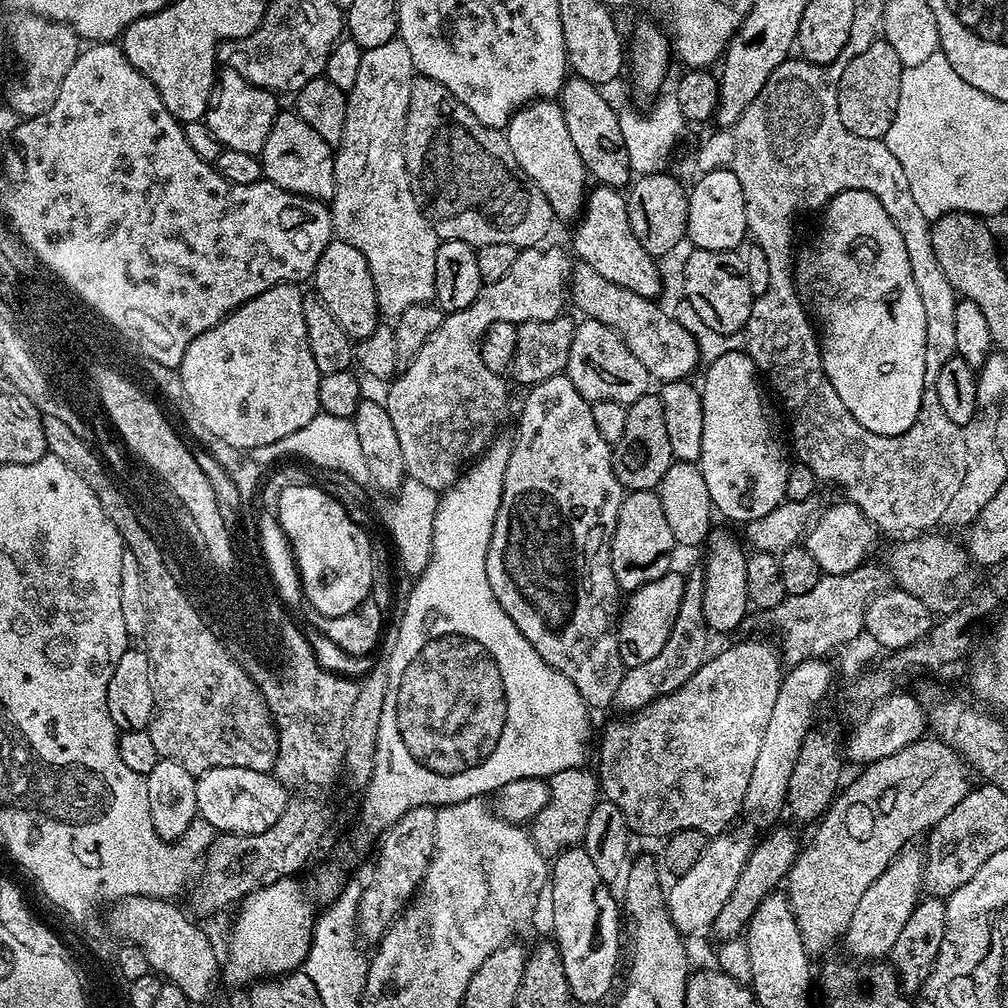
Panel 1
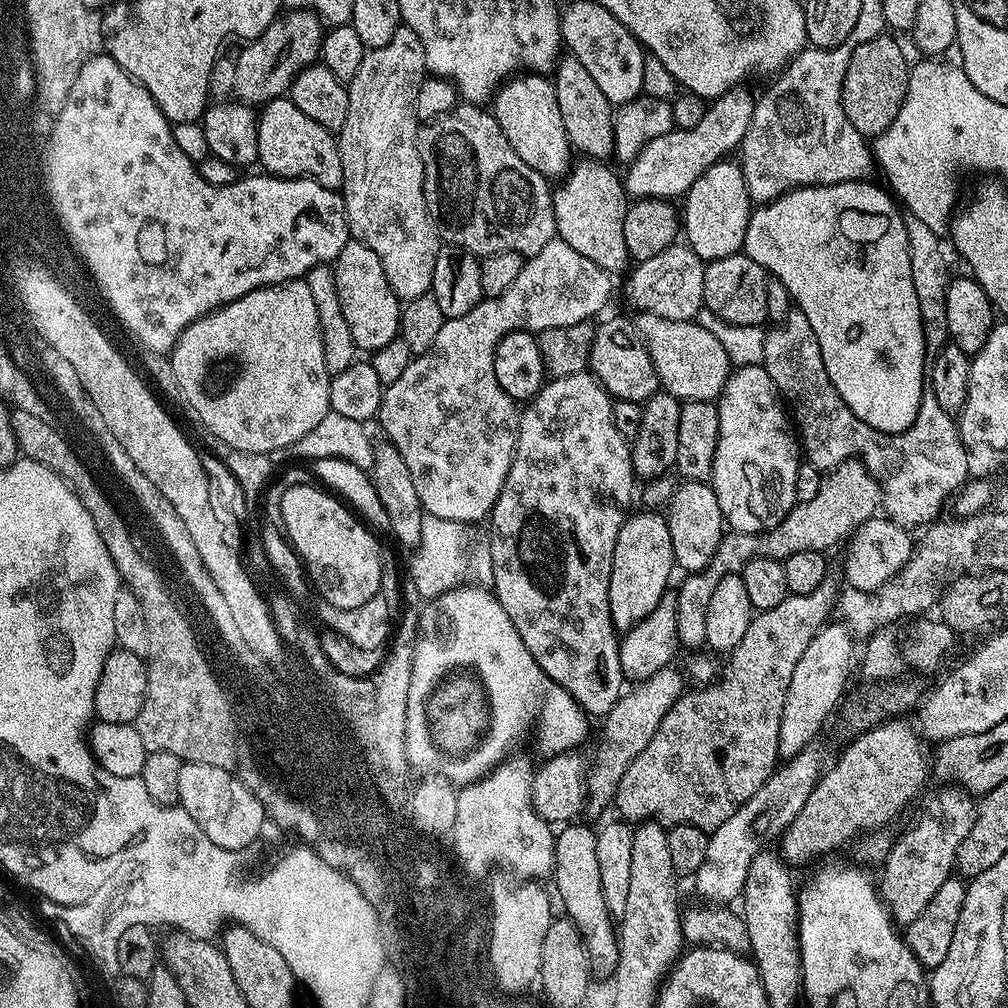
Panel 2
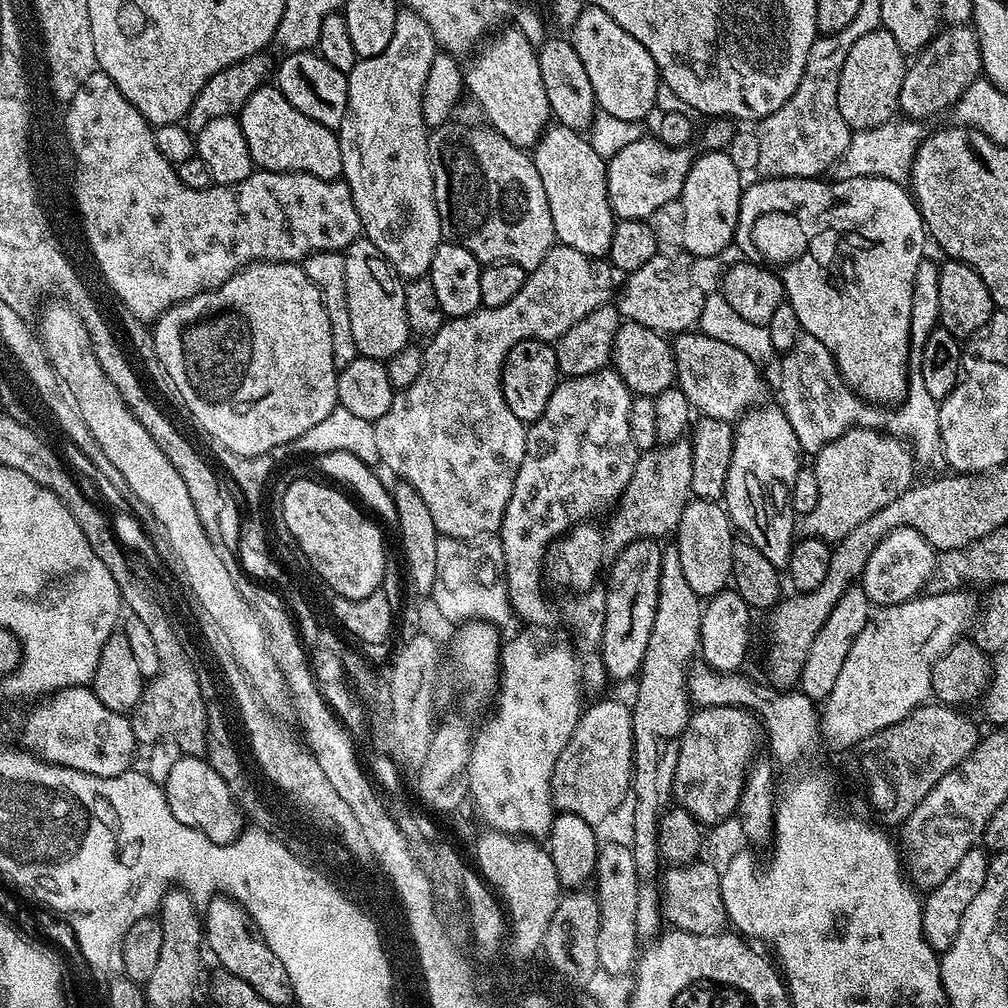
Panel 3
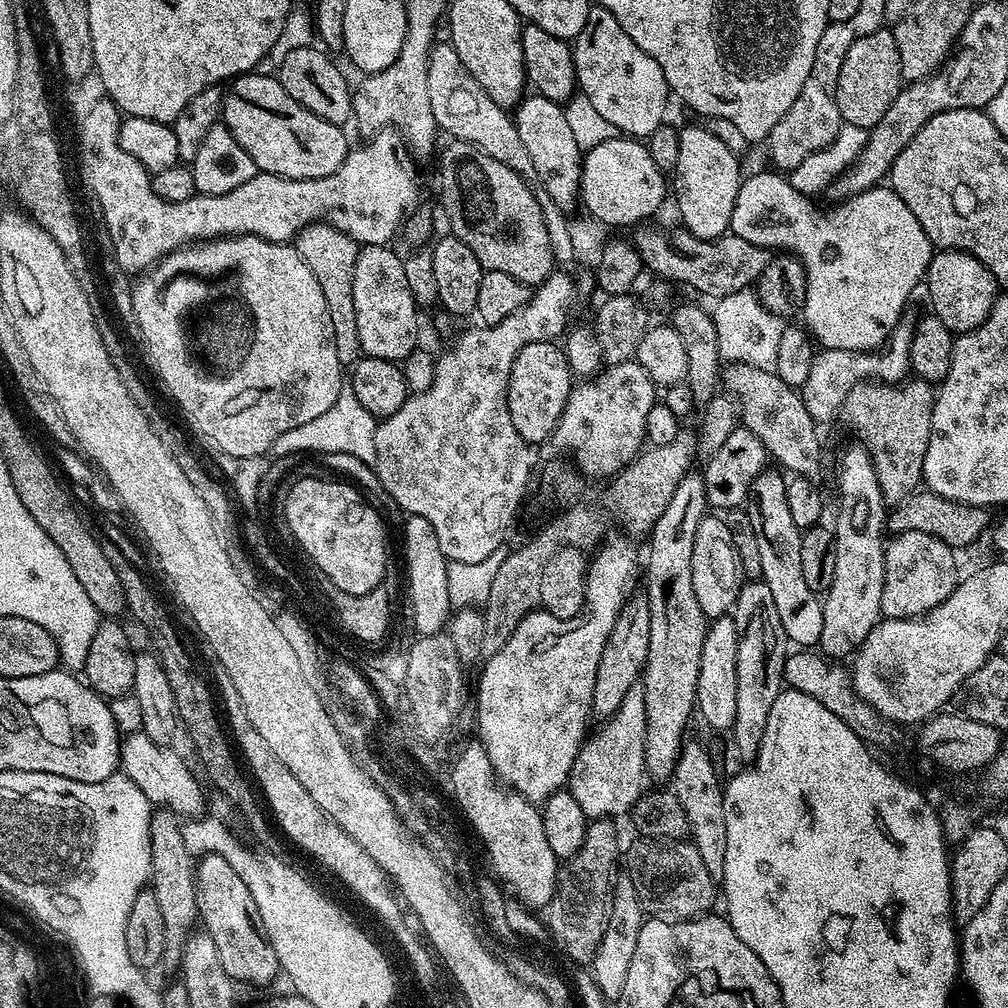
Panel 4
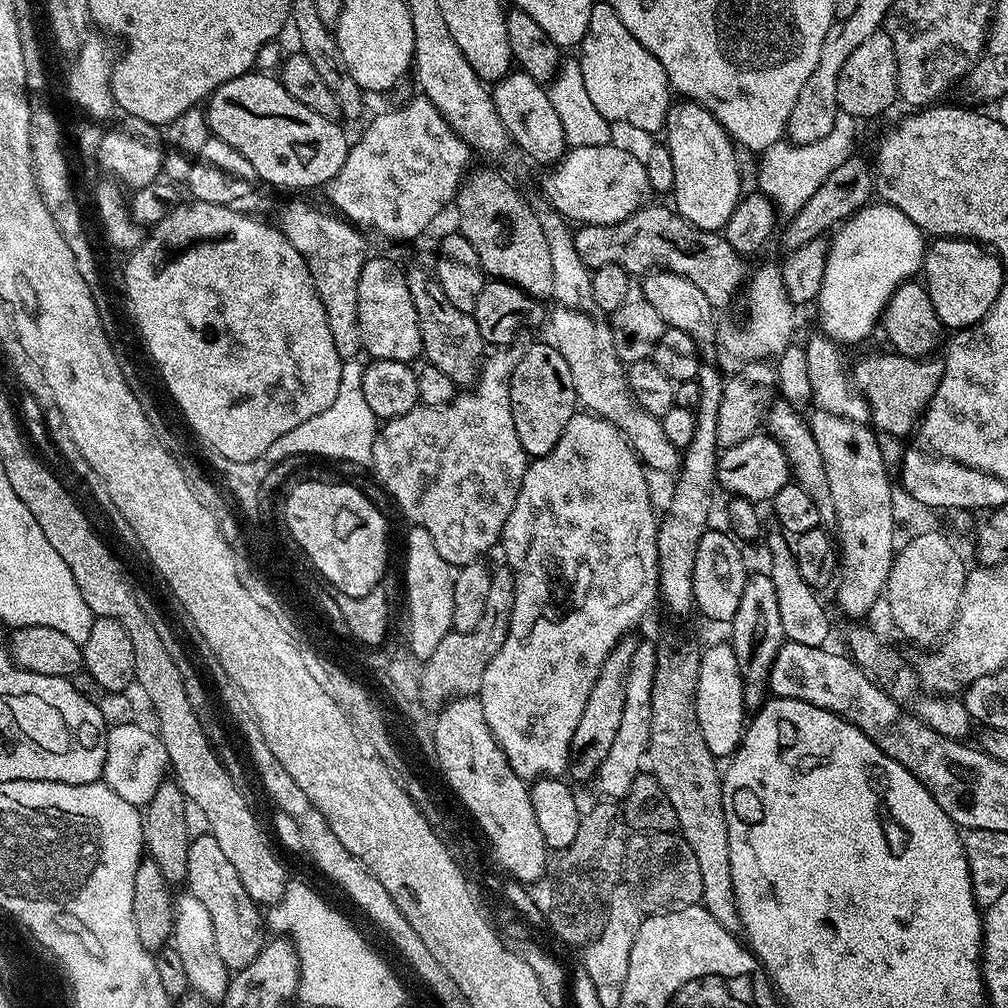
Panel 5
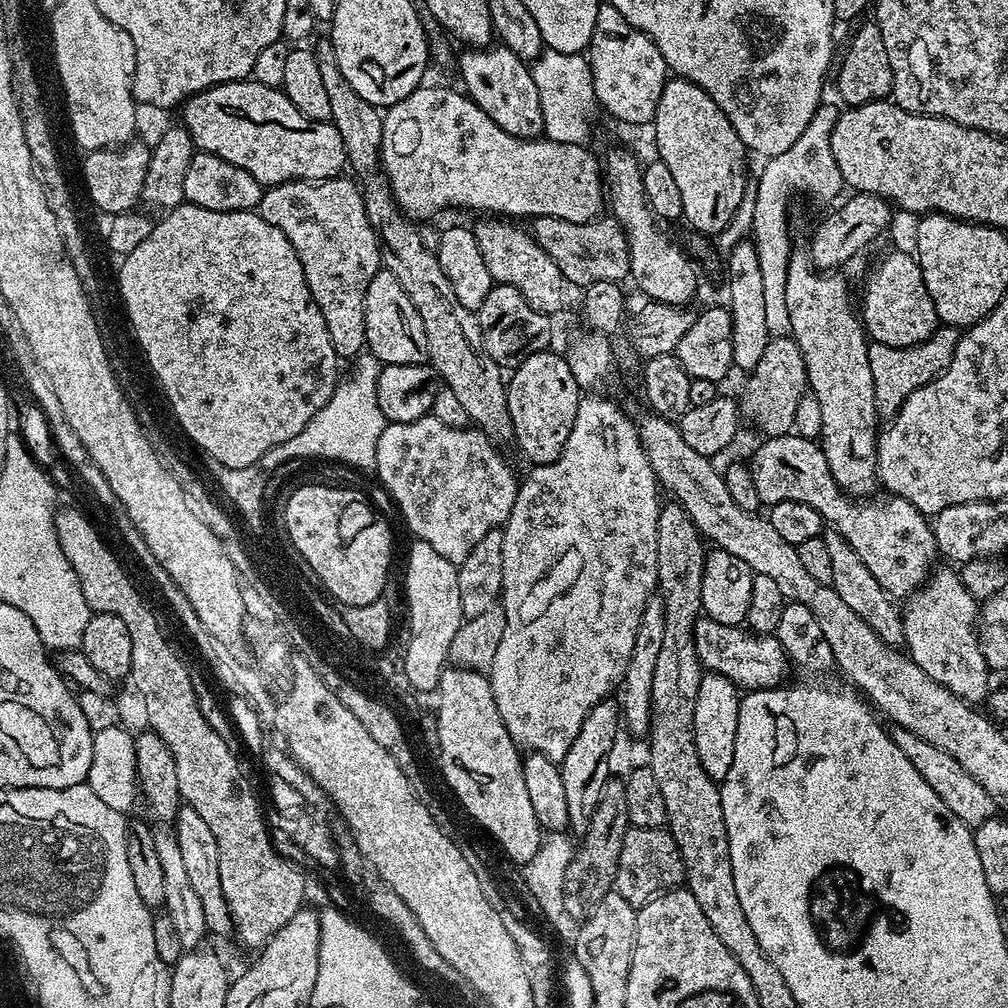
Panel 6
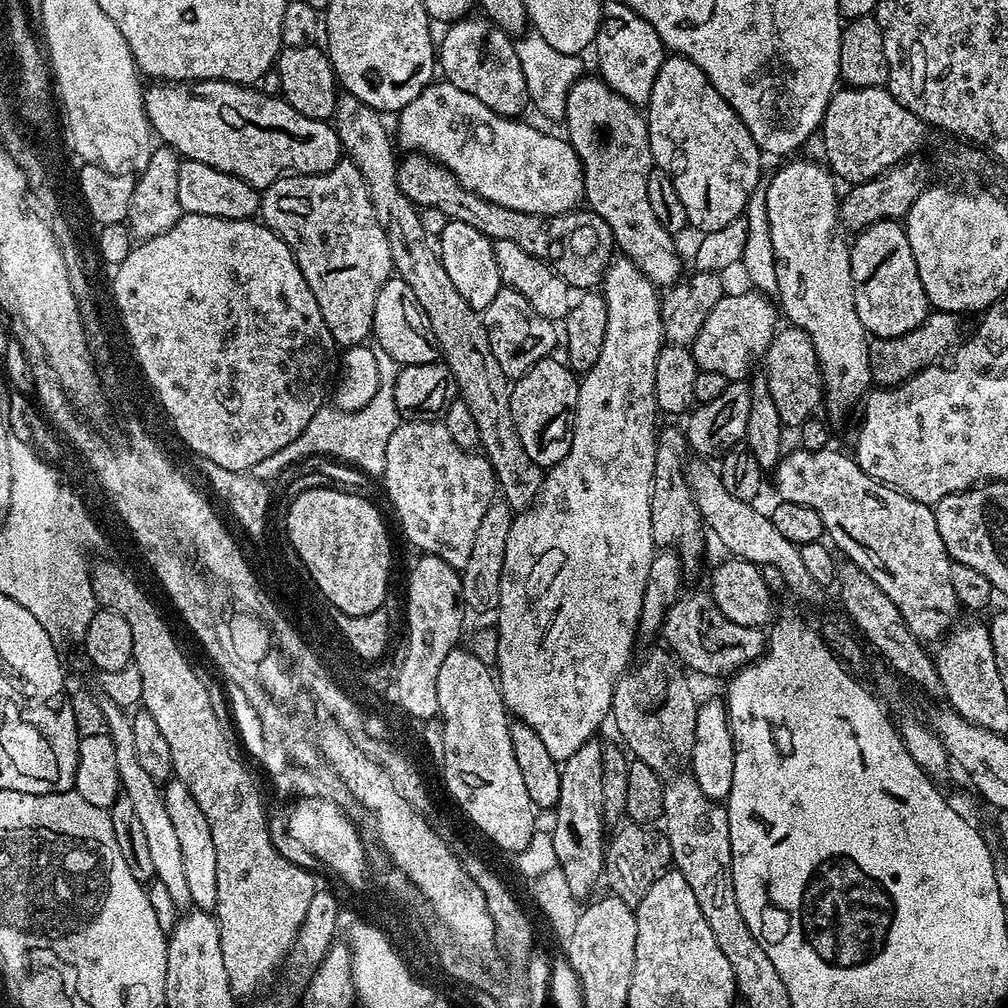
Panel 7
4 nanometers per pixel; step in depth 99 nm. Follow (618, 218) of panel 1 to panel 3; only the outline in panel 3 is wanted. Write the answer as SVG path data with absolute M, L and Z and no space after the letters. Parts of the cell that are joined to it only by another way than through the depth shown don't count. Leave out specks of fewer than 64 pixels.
M553 123L540 133L531 157L538 170L538 178L542 178L542 186L546 190L546 202L550 202L550 218L554 222L557 241L587 256L607 257L617 217L612 214L608 197L608 187L606 186L608 166L605 157L599 156L594 150L594 146L590 146L587 135L558 123Z

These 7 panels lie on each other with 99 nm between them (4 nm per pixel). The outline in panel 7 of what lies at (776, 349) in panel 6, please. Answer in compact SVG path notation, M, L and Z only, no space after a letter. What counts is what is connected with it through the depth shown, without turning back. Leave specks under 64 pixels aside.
M784 326L772 337L768 351L762 357L766 367L770 398L777 406L784 426L800 426L813 415L816 407L822 404L820 364L816 361L814 346L802 329Z

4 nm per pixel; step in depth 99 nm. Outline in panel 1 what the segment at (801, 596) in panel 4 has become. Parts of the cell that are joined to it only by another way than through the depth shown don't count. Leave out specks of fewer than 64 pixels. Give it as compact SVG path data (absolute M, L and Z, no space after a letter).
M747 351L724 352L720 358L714 358L706 368L708 369L704 372L704 384L702 383L700 388L702 454L698 465L702 477L705 478L706 485L710 489L713 509L719 515L721 512L726 519L740 520L739 522L757 520L785 503L786 474L790 467L790 456L786 451L785 441L784 444L780 441L780 436L776 433L771 418L768 417L768 408L764 405L765 389L762 387L756 364L750 359Z

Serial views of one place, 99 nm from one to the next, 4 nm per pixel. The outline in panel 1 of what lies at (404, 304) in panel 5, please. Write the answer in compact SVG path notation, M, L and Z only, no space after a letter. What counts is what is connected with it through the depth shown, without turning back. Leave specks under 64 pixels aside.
M334 238L326 246L326 250L322 250L322 258L318 258L316 269L312 271L310 284L313 284L314 294L326 306L326 310L330 310L330 314L334 314L334 322L338 322L338 326L342 326L342 330L346 330L346 334L355 342L366 338L366 334L374 334L376 325L381 323L382 313L378 306L378 298L374 290L374 278L370 278L370 266L366 262L366 258L362 258L359 250L354 250L354 246L350 246L350 242Z

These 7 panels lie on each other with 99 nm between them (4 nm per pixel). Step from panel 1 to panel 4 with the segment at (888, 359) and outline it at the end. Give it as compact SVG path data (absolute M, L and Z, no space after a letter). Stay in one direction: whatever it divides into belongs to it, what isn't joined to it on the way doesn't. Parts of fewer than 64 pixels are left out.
M771 171L756 172L753 176L745 175L741 179L738 198L734 202L734 214L732 215L730 232L738 238L744 238L747 242L752 242L754 246L779 250L784 254L791 254L804 265L806 294L804 295L804 303L802 305L802 313L804 312L805 320L803 320L803 323L806 325L807 331L814 337L817 345L825 348L841 348L842 350L850 350L851 352L870 352L881 347L884 341L891 336L894 326L900 320L900 316L909 307L908 299L911 298L912 291L919 284L921 287L922 281L925 279L928 263L931 262L934 255L934 246L928 240L926 230L922 230L922 226L918 226L918 218L914 218L914 214L910 214L910 206L906 206L906 202L902 202L902 198L898 198L898 194L892 191L891 187L877 186L871 188L862 194L852 196L849 200L839 201L835 206L832 206L832 209L828 213L824 213L822 209L816 208L815 202L812 201L815 199L811 195L797 190L789 179L784 177L783 180L780 177L783 175L779 171Z

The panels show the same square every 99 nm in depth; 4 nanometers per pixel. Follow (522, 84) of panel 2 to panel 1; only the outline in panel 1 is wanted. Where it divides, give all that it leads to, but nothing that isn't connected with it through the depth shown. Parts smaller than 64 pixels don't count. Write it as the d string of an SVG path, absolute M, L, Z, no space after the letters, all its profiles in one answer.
M555 99L534 100L519 108L510 118L506 129L508 145L518 158L518 166L546 194L550 210L557 221L575 221L584 210L586 193L590 188L590 177L582 158L578 158L578 149L566 130L564 111Z

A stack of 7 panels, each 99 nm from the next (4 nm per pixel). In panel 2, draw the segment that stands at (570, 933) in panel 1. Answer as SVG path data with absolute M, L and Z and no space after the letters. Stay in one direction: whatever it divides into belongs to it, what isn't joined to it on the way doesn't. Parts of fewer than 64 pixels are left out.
M569 822L563 827L559 829L555 833L556 838L556 867L554 869L554 881L556 880L556 892L555 895L558 897L560 895L560 900L562 903L564 903L564 908L567 913L567 915L570 917L570 919L580 927L580 931L584 934L584 945L588 948L588 958L591 964L591 967L593 969L596 968L600 972L608 972L608 974L615 973L616 970L616 963L618 962L618 954L620 953L620 945L618 943L618 932L617 929L614 927L614 917L611 916L610 913L608 913L608 907L606 906L606 898L602 898L602 874L598 874L598 846L596 845L596 832L593 831L593 829L588 829L586 825L580 824L581 822Z

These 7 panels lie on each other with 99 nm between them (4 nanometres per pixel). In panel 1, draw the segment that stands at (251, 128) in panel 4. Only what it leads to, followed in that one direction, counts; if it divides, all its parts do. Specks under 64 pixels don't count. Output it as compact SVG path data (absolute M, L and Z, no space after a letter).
M281 111L259 154L264 167L263 179L296 196L309 196L311 200L330 202L334 198L334 166L336 158L333 145L325 142L295 111Z

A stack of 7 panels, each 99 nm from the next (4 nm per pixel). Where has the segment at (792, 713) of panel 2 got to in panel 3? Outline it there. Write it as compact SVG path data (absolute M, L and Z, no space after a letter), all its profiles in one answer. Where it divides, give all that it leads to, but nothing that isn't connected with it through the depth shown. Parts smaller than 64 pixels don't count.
M853 586L838 598L838 606L830 610L830 618L822 622L822 630L814 634L814 642L810 642L810 654L806 654L804 669L798 681L799 691L809 696L813 702L827 700L830 690L834 690L834 682L838 682L838 673L846 663L846 654L850 654L850 646L858 634L868 625L870 619L870 601L863 587Z

